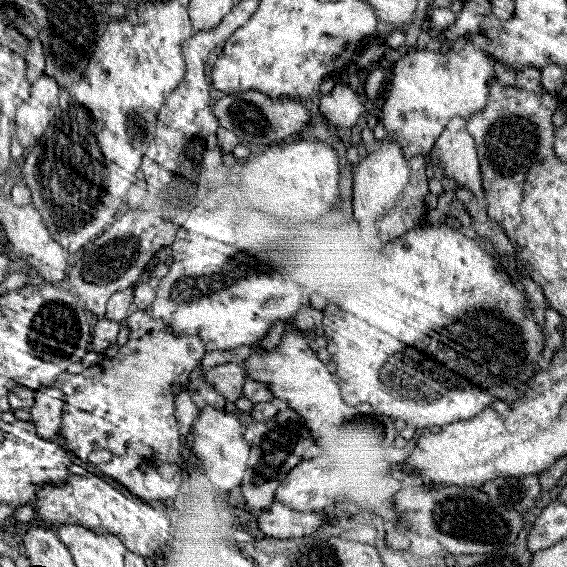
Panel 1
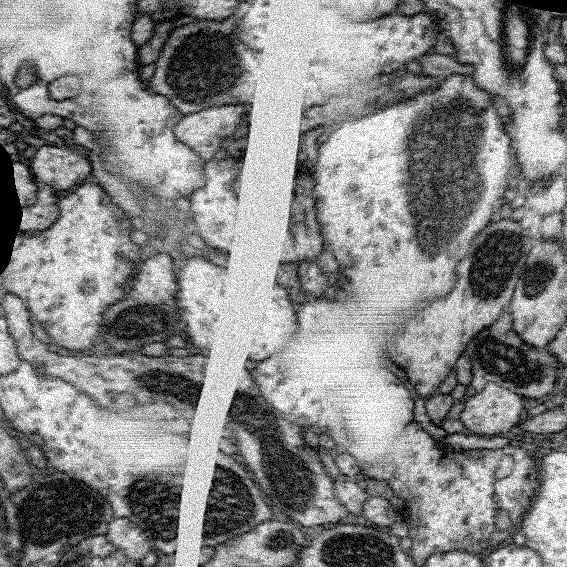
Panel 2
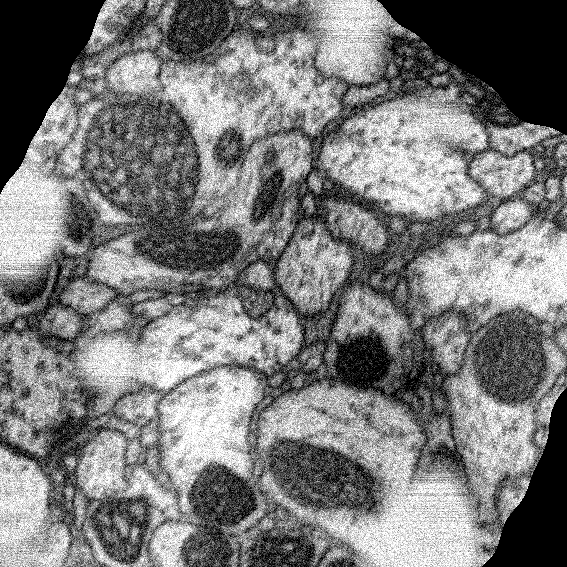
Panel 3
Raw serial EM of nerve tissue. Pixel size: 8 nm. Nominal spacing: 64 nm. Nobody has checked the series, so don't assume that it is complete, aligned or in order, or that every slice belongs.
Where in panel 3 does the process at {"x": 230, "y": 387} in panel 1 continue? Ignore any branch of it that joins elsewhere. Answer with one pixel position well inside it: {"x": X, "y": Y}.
{"x": 137, "y": 407}

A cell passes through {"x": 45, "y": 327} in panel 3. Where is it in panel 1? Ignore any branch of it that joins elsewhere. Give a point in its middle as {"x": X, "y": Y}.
{"x": 106, "y": 332}

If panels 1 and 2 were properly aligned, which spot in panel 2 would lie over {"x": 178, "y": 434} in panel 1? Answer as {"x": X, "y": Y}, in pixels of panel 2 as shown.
{"x": 477, "y": 444}

